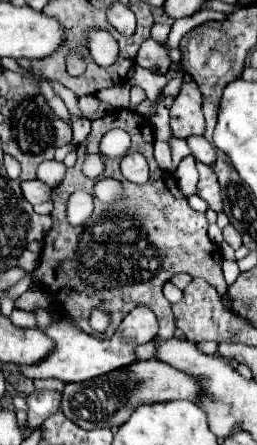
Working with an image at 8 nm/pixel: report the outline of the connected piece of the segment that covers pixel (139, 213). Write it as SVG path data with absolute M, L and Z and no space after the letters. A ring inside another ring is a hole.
M113 110L109 112L107 116L99 118L99 120L93 120L91 122L91 134L87 136L85 142L81 142L77 146L77 162L73 168L67 170L63 182L57 186L55 194L55 208L51 212L51 218L53 218L53 228L47 232L45 240L43 240L43 252L41 252L41 260L39 260L39 266L33 270L33 284L41 284L47 292L53 294L55 298L55 306L61 310L61 320L69 318L73 320L83 332L91 334L91 336L97 336L89 324L87 324L87 318L89 318L89 310L93 306L99 304L99 300L104 302L104 310L109 311L113 320L111 320L111 326L99 335L99 338L111 338L111 336L117 330L117 326L121 324L121 320L125 318L125 314L135 308L135 306L147 306L155 312L157 320L159 320L159 332L155 336L155 340L147 342L147 344L141 344L135 348L135 358L137 360L145 360L145 358L153 358L157 354L157 344L159 342L165 342L169 338L173 338L173 332L175 332L175 316L169 308L169 302L165 300L161 288L163 284L173 276L173 274L179 274L179 272L187 272L189 276L193 278L203 278L207 280L217 292L219 296L223 296L227 292L227 284L223 280L223 272L221 272L221 250L217 244L209 244L209 236L207 236L207 220L205 220L205 214L203 212L195 212L189 204L187 204L187 198L181 194L181 190L177 188L177 180L171 172L165 172L157 166L155 158L153 158L153 142L155 142L155 136L153 136L153 128L151 128L151 122L149 118L137 114L137 112L131 112L131 110ZM111 128L125 128L129 134L131 134L131 150L133 152L141 152L147 162L149 162L149 168L151 168L151 176L145 184L133 184L133 182L127 182L119 170L119 164L109 164L105 162L105 172L103 177L119 178L123 184L125 184L125 198L123 202L117 202L117 204L103 204L103 202L95 202L95 212L91 216L91 220L83 226L71 226L69 220L67 220L67 202L65 202L65 194L73 194L75 190L93 190L93 180L87 178L83 172L81 172L81 164L85 162L85 158L89 154L99 154L99 140L103 138L103 134ZM49 278L55 278L55 288L53 286L47 286L45 280Z

